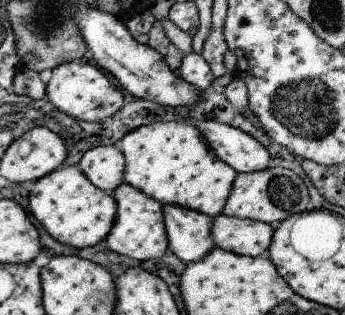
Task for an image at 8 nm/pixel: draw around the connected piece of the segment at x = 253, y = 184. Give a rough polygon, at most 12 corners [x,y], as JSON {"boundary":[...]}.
{"boundary":[[289,168],[238,172],[222,213],[276,228],[312,208]]}

